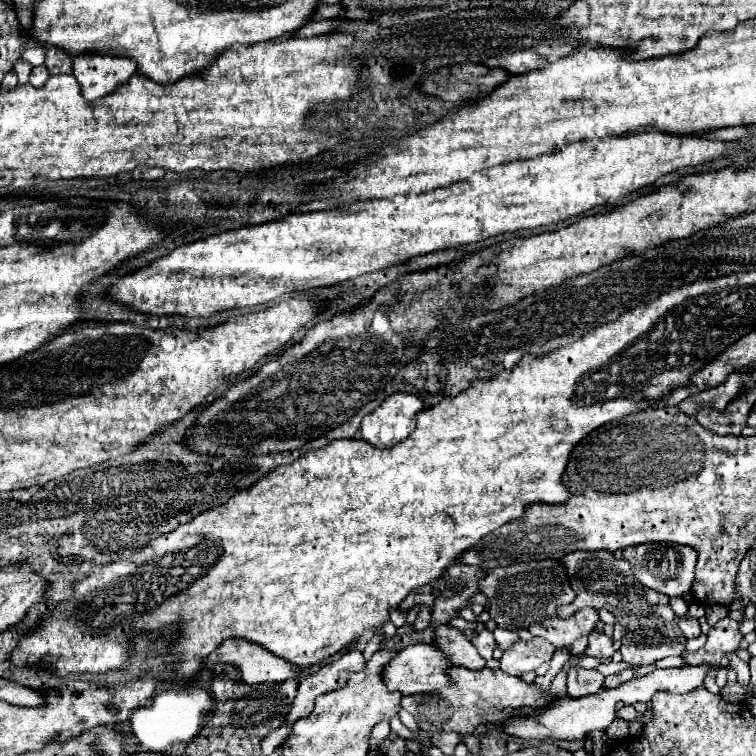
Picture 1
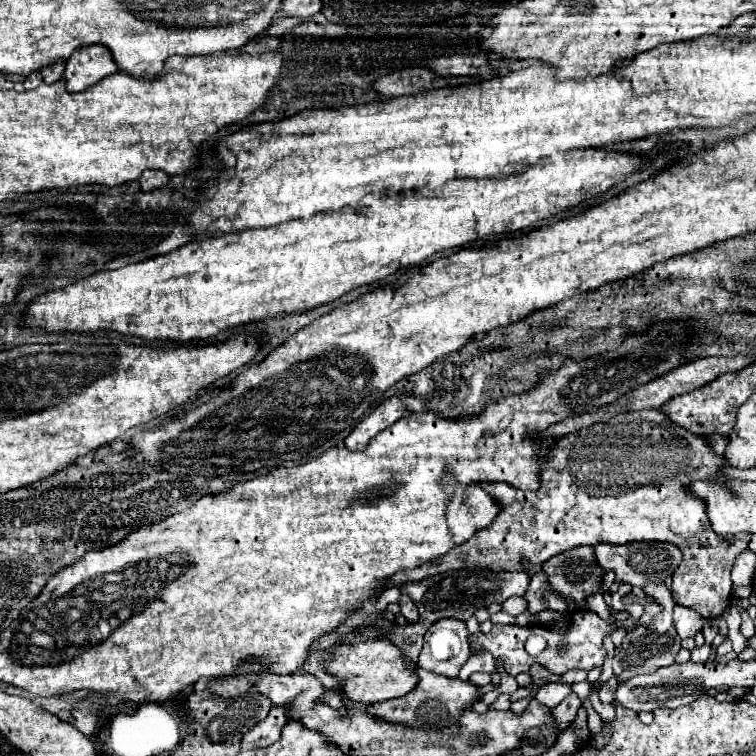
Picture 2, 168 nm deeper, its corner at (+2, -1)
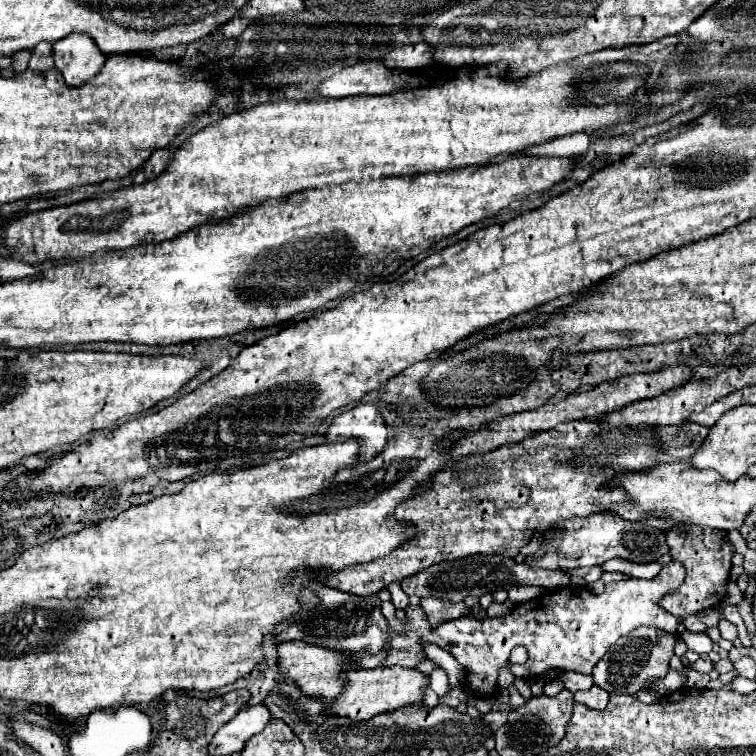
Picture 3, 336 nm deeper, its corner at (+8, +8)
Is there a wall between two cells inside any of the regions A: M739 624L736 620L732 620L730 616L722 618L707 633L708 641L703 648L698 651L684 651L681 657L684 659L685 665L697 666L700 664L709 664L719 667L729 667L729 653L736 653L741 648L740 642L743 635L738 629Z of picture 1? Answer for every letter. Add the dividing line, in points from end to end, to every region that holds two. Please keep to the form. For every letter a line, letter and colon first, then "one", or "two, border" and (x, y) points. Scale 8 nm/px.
A: one

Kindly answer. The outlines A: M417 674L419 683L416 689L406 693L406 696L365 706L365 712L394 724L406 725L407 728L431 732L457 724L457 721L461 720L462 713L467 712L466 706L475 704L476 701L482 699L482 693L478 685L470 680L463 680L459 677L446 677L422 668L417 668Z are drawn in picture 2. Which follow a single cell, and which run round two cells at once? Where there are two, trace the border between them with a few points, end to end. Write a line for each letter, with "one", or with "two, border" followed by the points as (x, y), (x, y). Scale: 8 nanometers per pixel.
A: one

